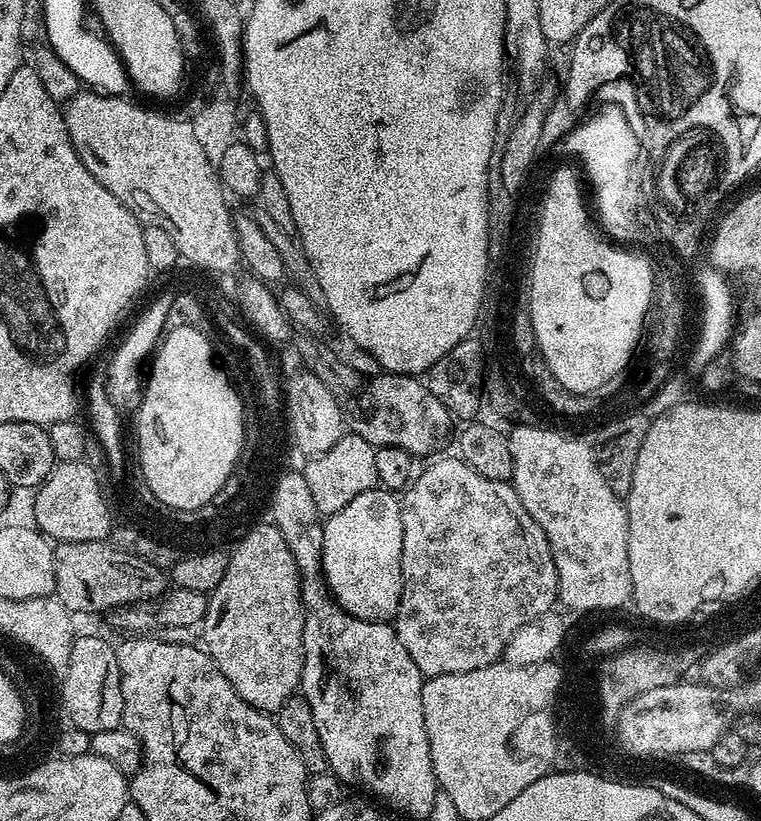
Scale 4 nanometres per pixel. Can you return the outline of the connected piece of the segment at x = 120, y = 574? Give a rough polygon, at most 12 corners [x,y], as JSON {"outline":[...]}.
{"outline":[[109,543],[54,548],[55,599],[111,613],[155,600],[160,570]]}

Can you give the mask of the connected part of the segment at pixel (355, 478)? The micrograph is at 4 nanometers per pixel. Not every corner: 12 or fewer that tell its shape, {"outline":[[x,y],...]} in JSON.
{"outline":[[345,434],[302,468],[333,516],[377,487],[376,448]]}

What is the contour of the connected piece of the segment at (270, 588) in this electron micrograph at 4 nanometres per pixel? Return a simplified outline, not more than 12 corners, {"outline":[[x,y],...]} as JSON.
{"outline":[[248,536],[203,647],[247,704],[297,695],[304,603],[290,546]]}

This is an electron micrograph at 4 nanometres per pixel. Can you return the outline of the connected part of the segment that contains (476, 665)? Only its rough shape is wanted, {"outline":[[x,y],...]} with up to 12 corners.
{"outline":[[455,455],[403,489],[398,642],[497,663],[557,600],[546,534]]}

